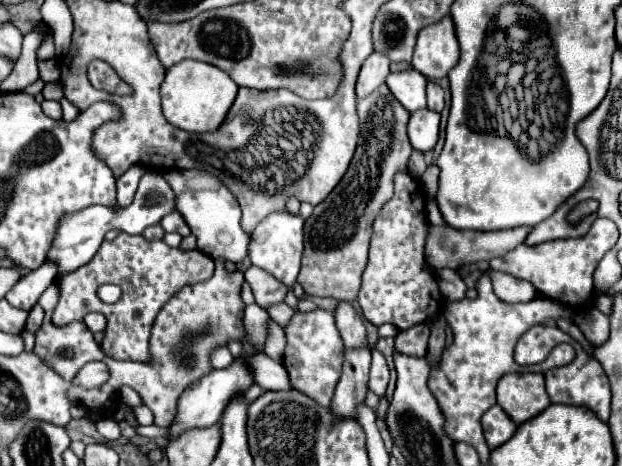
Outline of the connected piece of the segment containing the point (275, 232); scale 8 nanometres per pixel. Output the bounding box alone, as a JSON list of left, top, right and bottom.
[249,210,303,288]

